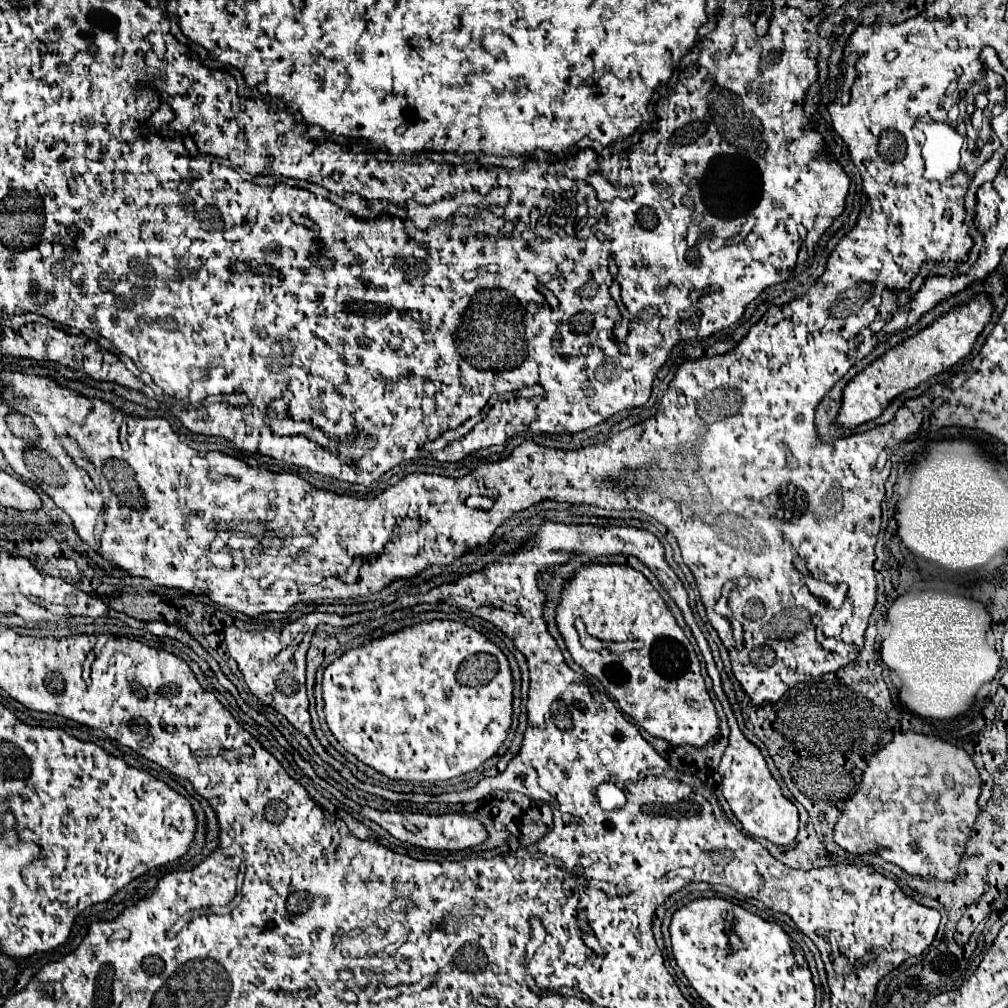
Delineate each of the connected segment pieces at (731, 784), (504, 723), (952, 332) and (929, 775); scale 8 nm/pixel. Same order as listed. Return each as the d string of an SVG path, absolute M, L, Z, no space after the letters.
M719 699L723 705L723 711L727 715L729 723L729 745L725 749L725 755L719 765L719 775L721 775L721 790L727 803L731 805L735 817L741 821L743 829L751 837L763 837L775 845L789 845L797 837L797 825L799 825L799 813L797 807L783 797L779 783L771 777L767 763L761 755L761 751L743 737L743 733L737 727L735 715L731 705L727 705L727 699Z
M429 621L365 643L335 659L323 673L323 711L333 737L361 763L389 779L443 781L479 769L497 753L511 727L511 691L511 669L495 643L463 623Z
M977 295L967 305L961 305L941 319L937 319L931 327L923 329L915 337L899 343L895 349L873 361L865 371L857 373L845 387L839 415L835 417L835 425L843 429L855 429L867 421L877 419L885 407L899 397L901 393L915 389L919 383L947 371L957 361L961 361L973 347L977 335L989 323L993 305L985 295Z
M911 731L897 733L881 751L873 755L863 771L859 789L843 803L841 815L833 827L833 841L851 855L875 853L909 875L919 875L927 881L953 881L965 853L965 843L979 815L979 793L979 771L963 749L929 735Z

